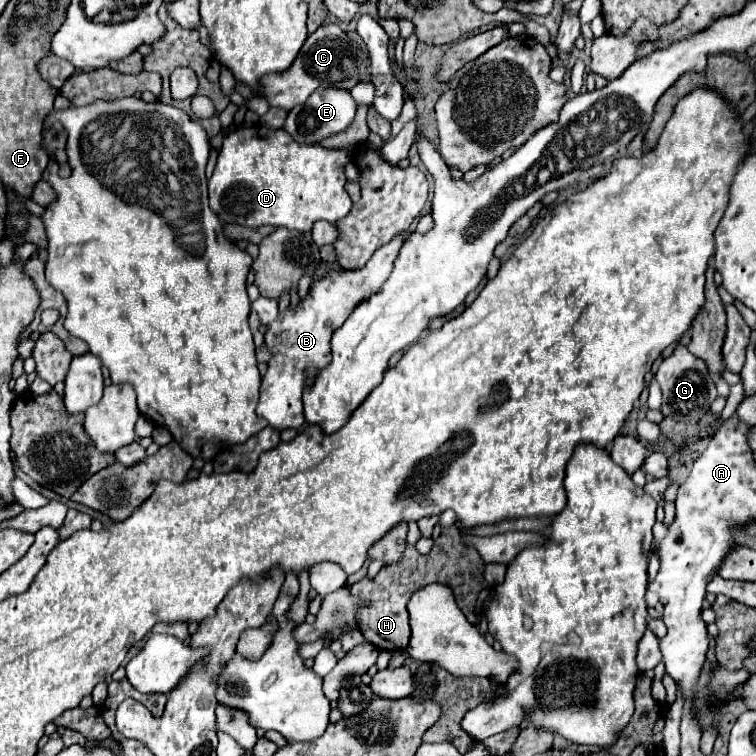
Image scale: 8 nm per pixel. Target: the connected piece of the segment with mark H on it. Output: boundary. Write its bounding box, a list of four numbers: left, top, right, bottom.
[350,528,489,650]

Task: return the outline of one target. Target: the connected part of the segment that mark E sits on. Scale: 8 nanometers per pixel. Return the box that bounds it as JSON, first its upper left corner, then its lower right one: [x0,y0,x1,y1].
[285,88,355,144]

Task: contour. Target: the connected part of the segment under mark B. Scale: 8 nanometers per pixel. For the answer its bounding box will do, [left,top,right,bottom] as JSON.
[251,232,409,430]

